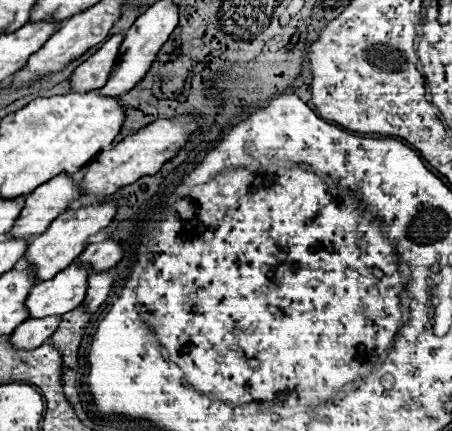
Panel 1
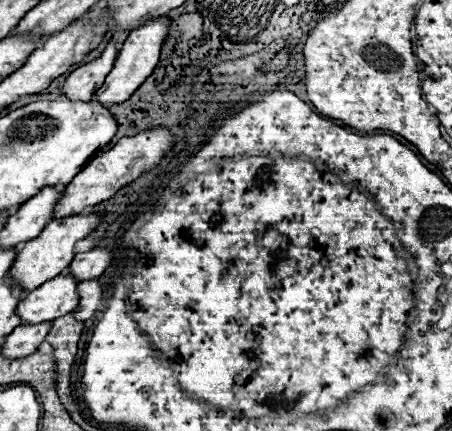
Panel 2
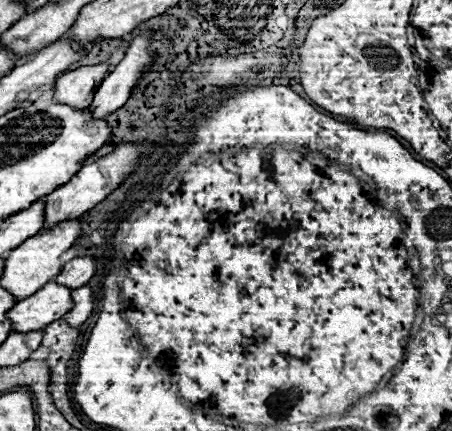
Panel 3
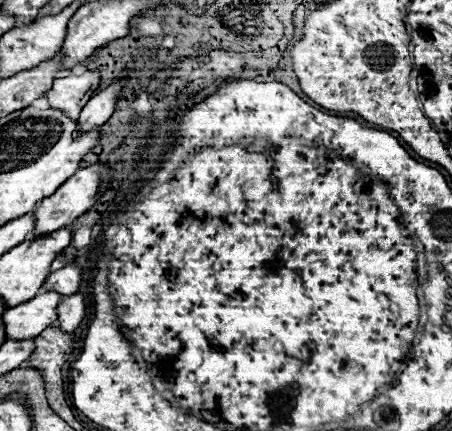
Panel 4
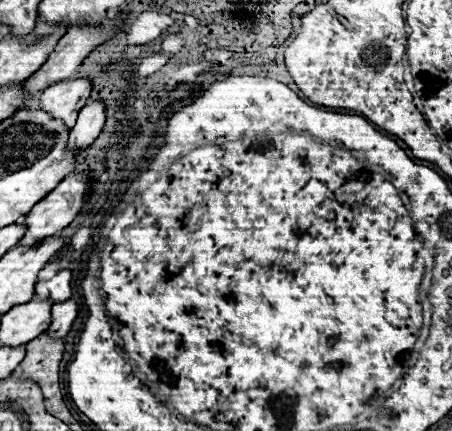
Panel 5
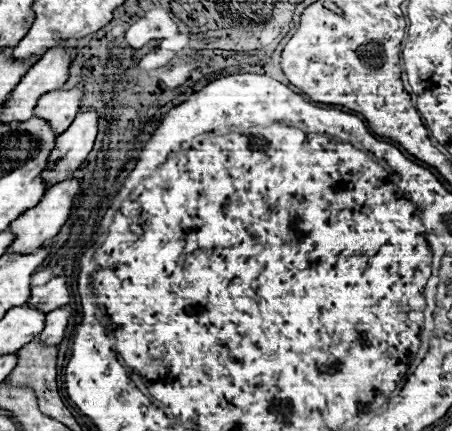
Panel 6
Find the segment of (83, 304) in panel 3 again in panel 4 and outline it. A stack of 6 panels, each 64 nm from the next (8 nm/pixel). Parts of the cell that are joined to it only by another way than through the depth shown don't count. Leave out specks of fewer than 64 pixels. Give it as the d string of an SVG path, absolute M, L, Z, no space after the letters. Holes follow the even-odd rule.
M76 292L60 302L56 326L60 326L64 332L74 332L84 316L86 316L86 298L82 292Z

